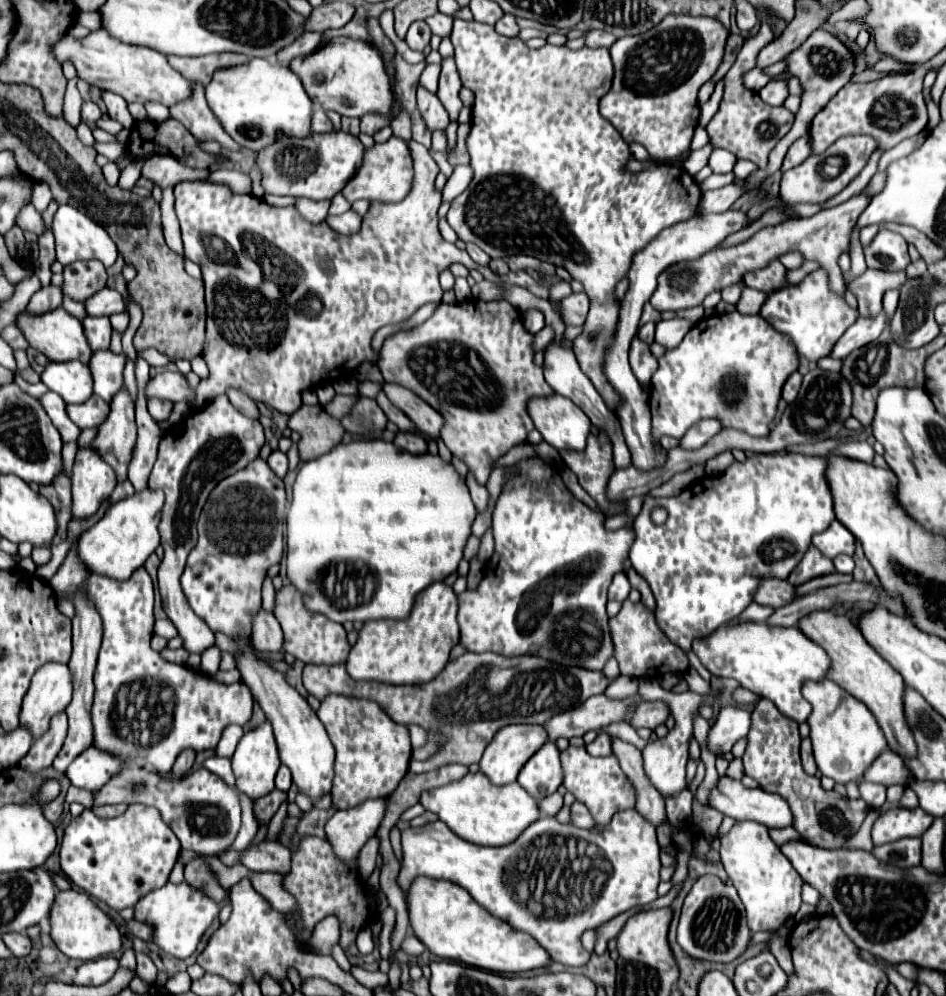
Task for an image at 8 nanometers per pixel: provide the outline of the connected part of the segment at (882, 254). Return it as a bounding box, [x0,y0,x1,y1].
[864,227,910,271]

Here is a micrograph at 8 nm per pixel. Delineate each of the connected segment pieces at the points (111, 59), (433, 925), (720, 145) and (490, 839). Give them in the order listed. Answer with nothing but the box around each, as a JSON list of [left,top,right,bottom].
[[52,29,192,107],[406,877,550,973],[706,23,794,169],[420,771,540,847]]

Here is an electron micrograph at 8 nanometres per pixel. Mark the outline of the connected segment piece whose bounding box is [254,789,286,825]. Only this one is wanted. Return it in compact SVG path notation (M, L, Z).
M274 789L270 795L266 795L264 799L254 801L254 817L258 821L258 825L270 823L270 819L274 817L274 813L278 811L278 807L282 805L282 801L286 801L286 793Z

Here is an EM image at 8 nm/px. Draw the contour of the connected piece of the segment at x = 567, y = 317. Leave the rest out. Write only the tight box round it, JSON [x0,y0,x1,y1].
[558,293,590,325]

